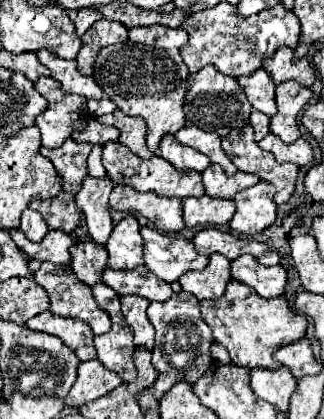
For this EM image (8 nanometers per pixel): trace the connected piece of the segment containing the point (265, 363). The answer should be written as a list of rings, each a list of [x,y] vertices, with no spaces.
[[[230,281],[224,295],[216,301],[200,301],[202,319],[212,329],[212,335],[218,343],[222,343],[232,359],[232,363],[242,367],[264,367],[264,369],[278,369],[280,363],[274,361],[274,351],[280,345],[292,343],[294,339],[302,339],[306,335],[306,317],[292,311],[284,295],[274,299],[260,297],[252,287]]]

